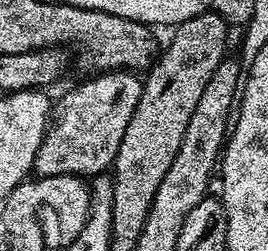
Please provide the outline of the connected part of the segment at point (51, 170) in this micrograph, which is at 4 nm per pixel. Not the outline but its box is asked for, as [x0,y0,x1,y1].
[35,70,144,179]

